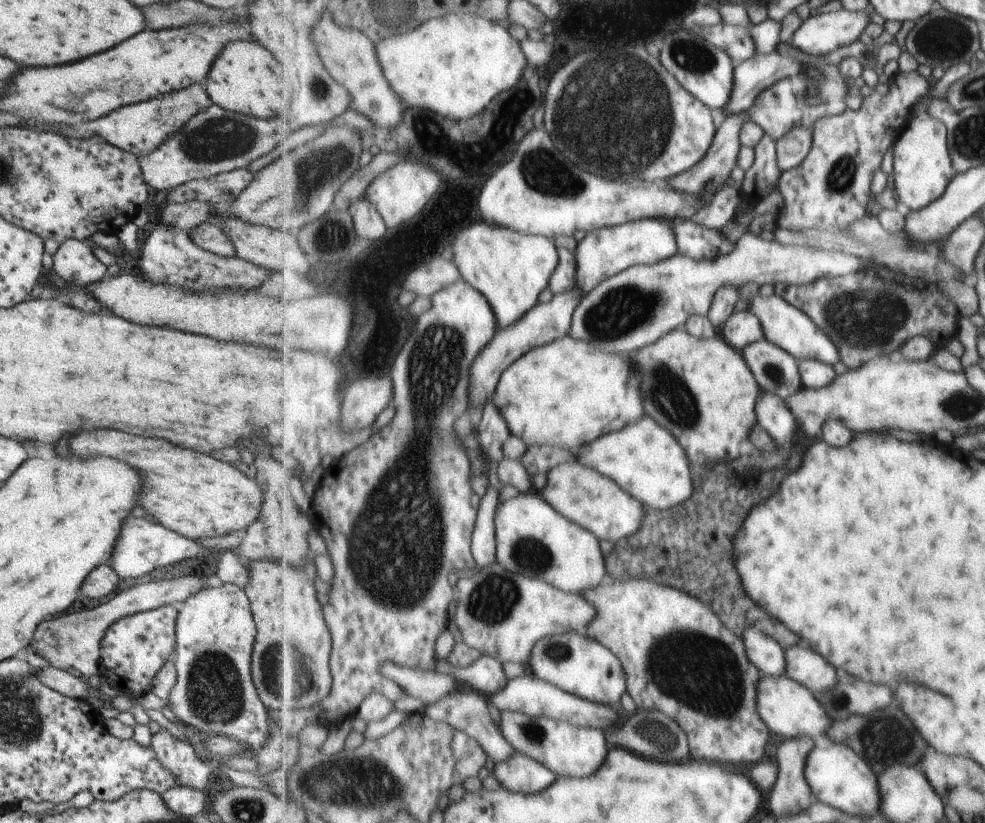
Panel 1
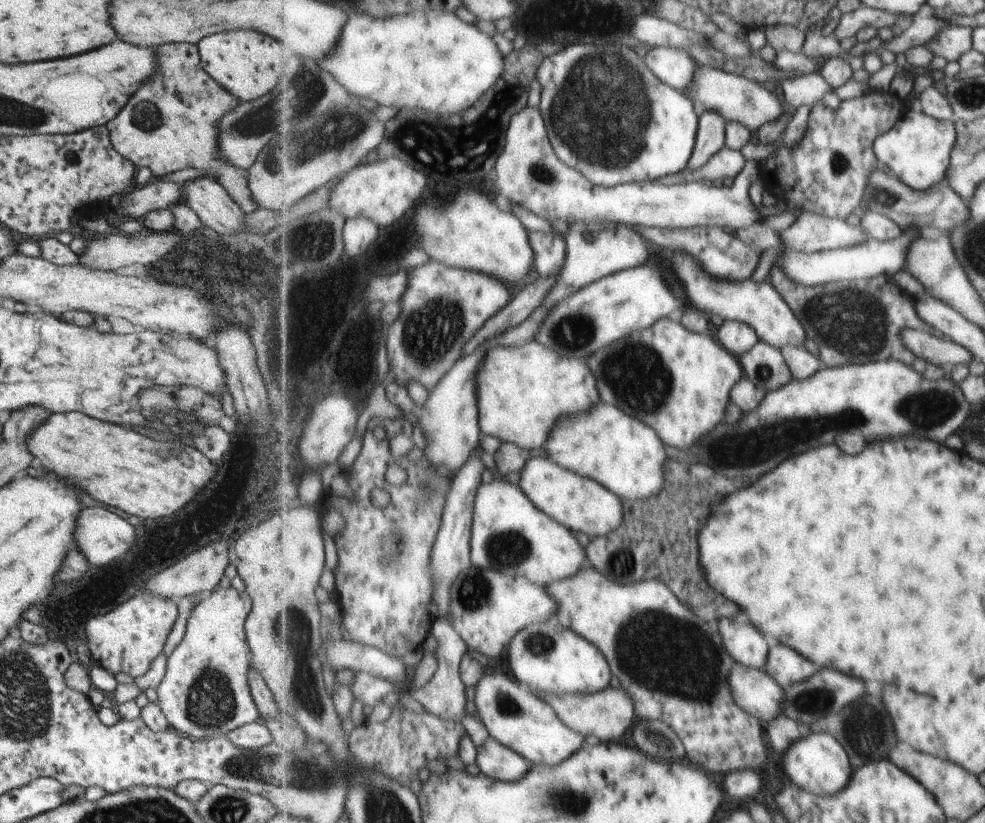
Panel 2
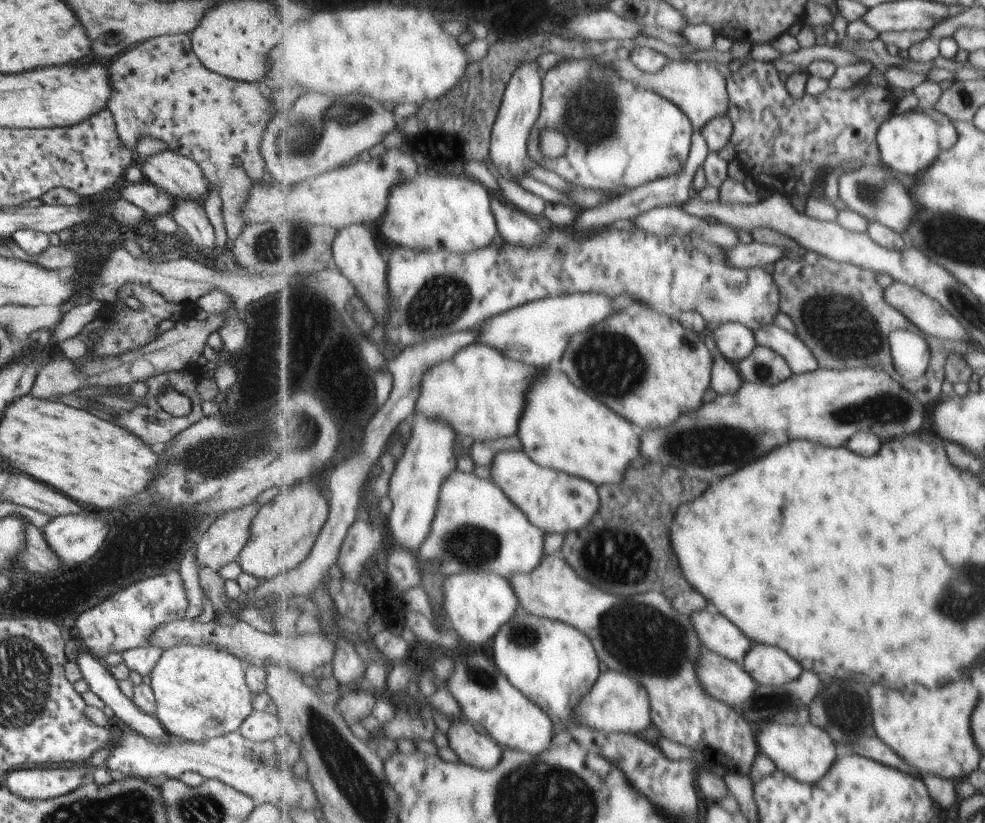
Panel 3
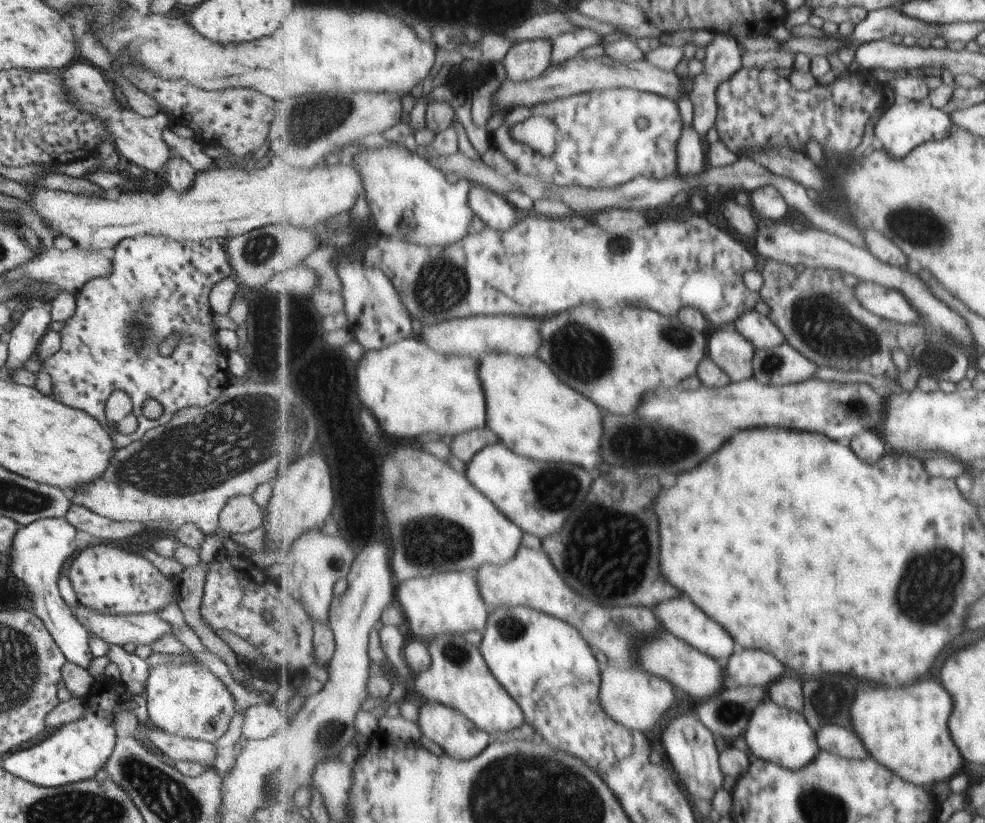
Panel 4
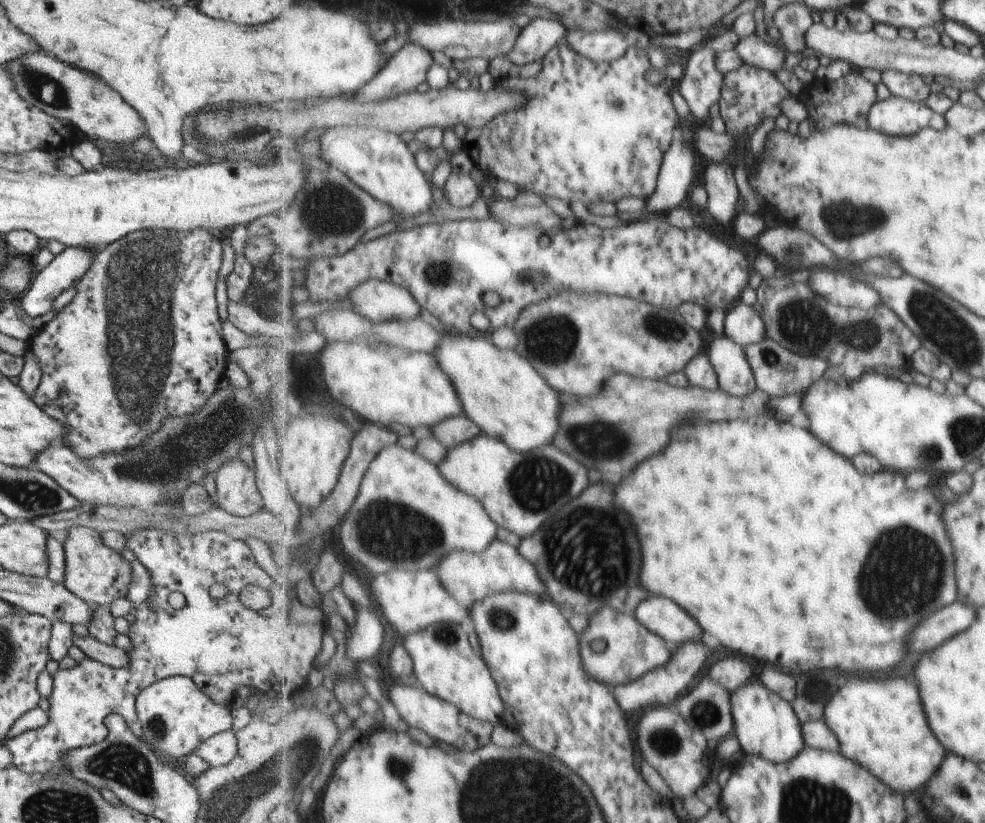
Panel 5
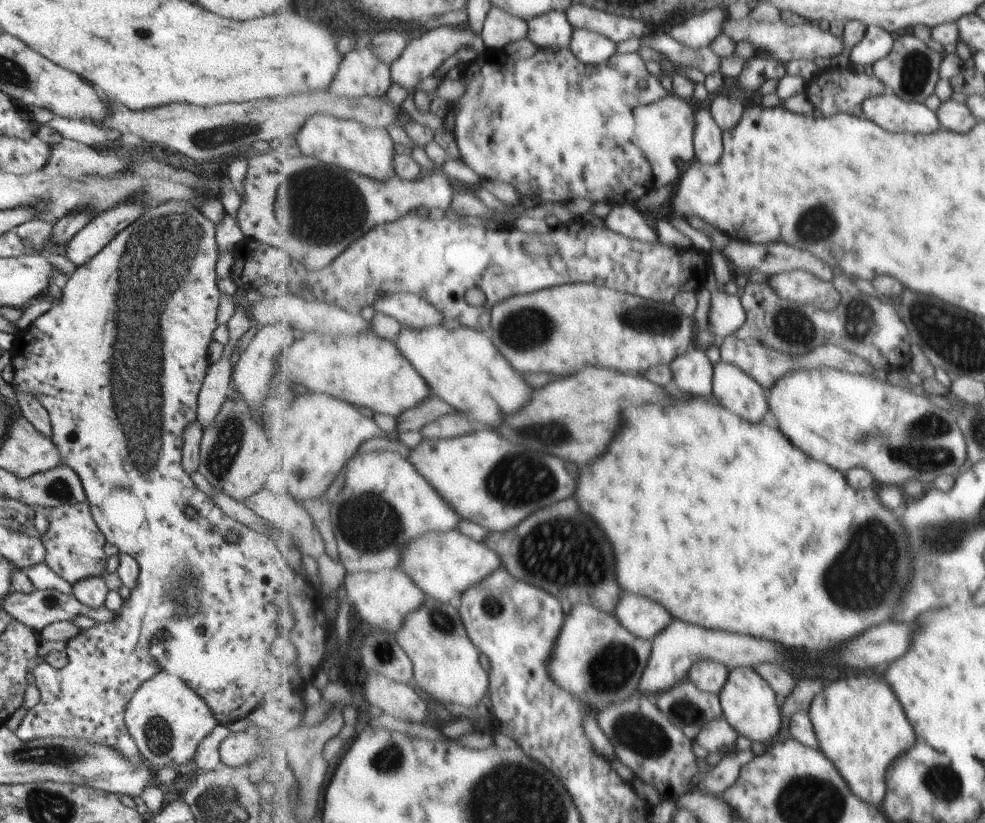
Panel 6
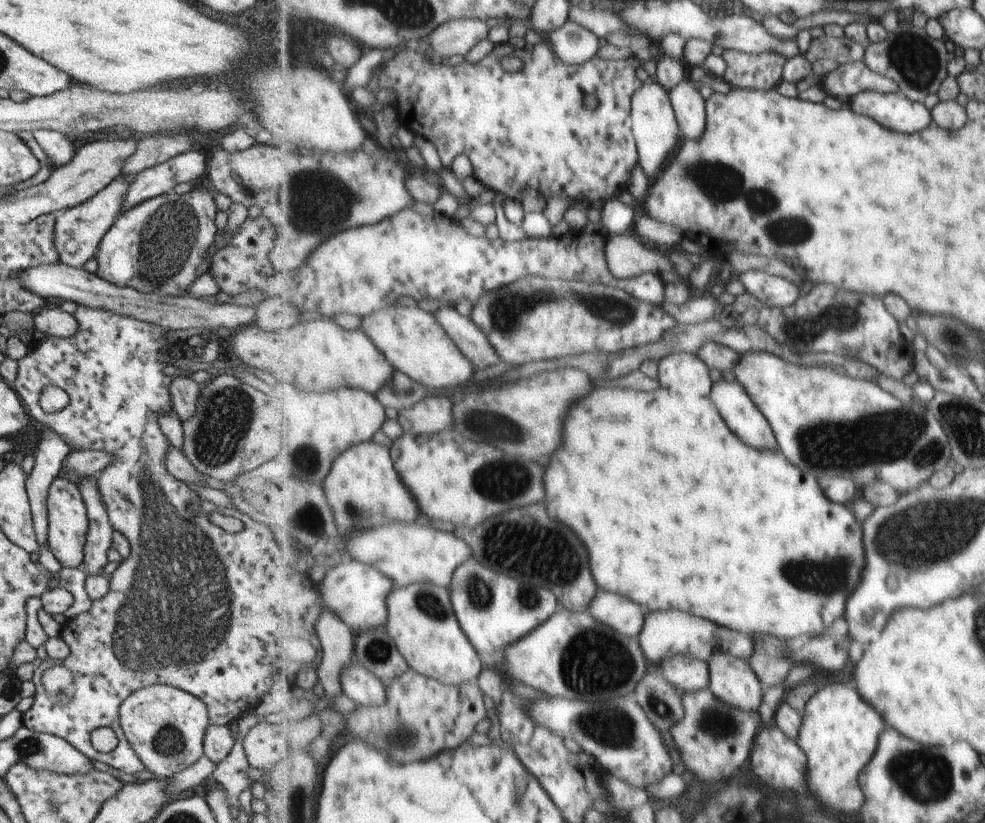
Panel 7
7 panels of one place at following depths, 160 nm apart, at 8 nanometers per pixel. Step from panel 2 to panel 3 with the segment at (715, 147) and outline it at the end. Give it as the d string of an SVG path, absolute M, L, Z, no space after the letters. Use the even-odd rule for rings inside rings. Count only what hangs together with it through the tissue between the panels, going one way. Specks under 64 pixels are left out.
M694 131L692 149L690 150L690 158L686 167L678 174L669 176L666 179L657 179L650 183L634 187L623 196L615 198L611 201L611 204L603 206L601 208L601 224L613 224L613 222L619 222L619 220L630 220L633 216L639 216L642 212L647 212L655 207L683 207L689 198L689 188L691 188L691 182L697 184L696 172L699 167L704 166L704 162L709 156L710 148L707 144L706 138L701 131Z

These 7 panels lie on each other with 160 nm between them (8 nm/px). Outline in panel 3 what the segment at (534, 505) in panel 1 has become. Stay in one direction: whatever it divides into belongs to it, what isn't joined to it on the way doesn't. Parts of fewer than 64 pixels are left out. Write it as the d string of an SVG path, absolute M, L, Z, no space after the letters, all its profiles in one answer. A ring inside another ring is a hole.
M454 470L454 473L451 473L449 475L449 480L445 480L444 482L444 486L441 489L441 500L438 504L438 514L437 516L434 518L433 524L432 524L432 529L430 532L430 535L428 536L427 542L423 542L422 546L418 548L418 558L421 562L421 564L423 564L422 566L422 572L423 572L423 567L425 567L426 565L433 565L436 561L438 561L438 570L441 573L444 573L445 575L454 575L454 574L459 574L459 573L474 573L474 572L488 572L488 573L495 573L498 574L499 576L505 577L505 578L510 578L511 575L516 575L519 573L528 573L531 572L532 570L535 570L535 568L537 568L541 563L543 559L546 559L546 555L545 555L545 531L542 528L539 528L537 525L534 525L530 519L528 519L526 517L526 514L510 499L510 497L508 497L506 495L506 493L504 493L502 491L502 488L499 485L496 485L492 480L485 480L482 478L479 478L477 475L473 474L473 473L465 473L465 472L461 472L461 470Z

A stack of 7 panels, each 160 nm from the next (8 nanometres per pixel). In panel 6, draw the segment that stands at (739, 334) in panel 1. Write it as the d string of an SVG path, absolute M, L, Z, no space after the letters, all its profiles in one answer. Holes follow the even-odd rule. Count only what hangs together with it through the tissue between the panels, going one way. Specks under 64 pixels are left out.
M720 360L714 365L713 398L743 420L764 422L769 419L769 393L748 373Z

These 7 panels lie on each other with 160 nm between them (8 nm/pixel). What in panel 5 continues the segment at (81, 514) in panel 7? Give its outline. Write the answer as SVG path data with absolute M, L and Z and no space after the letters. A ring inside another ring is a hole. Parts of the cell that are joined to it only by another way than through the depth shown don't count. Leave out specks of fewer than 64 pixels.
M73 526L58 535L63 545L65 573L62 586L77 598L93 607L108 608L117 598L127 598L127 586L131 582L131 566L119 552L104 546L98 532L83 526Z

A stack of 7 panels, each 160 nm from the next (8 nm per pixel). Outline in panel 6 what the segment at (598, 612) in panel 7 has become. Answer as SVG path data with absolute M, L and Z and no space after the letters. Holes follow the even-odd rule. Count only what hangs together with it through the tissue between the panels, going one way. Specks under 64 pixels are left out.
M623 594L614 614L629 632L648 640L657 638L673 620L665 606L637 594Z

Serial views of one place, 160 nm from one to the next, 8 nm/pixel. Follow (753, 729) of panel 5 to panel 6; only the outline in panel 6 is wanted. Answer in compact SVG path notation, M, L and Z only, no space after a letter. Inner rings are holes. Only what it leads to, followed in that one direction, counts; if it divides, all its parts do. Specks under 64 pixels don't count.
M751 667L731 668L730 676L719 694L722 704L722 712L735 730L749 738L758 749L768 749L773 746L773 738L781 730L781 712L779 712L778 693L775 689Z

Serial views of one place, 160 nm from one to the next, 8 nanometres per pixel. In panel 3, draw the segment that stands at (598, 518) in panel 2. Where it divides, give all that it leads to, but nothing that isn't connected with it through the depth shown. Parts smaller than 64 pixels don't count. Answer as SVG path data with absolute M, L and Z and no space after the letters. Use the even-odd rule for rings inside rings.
M505 451L494 456L490 471L492 481L526 514L530 521L546 533L582 529L597 514L602 504L599 486L580 476L573 476L537 464L521 451Z

